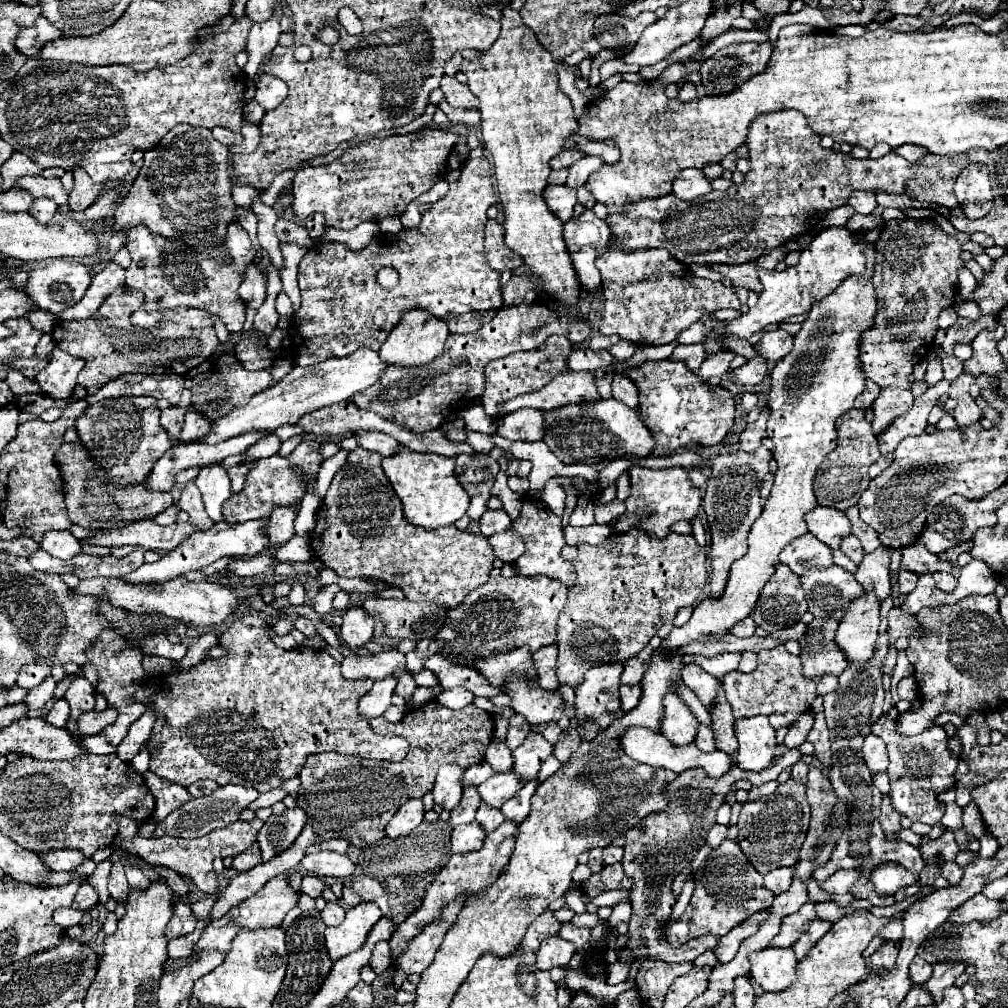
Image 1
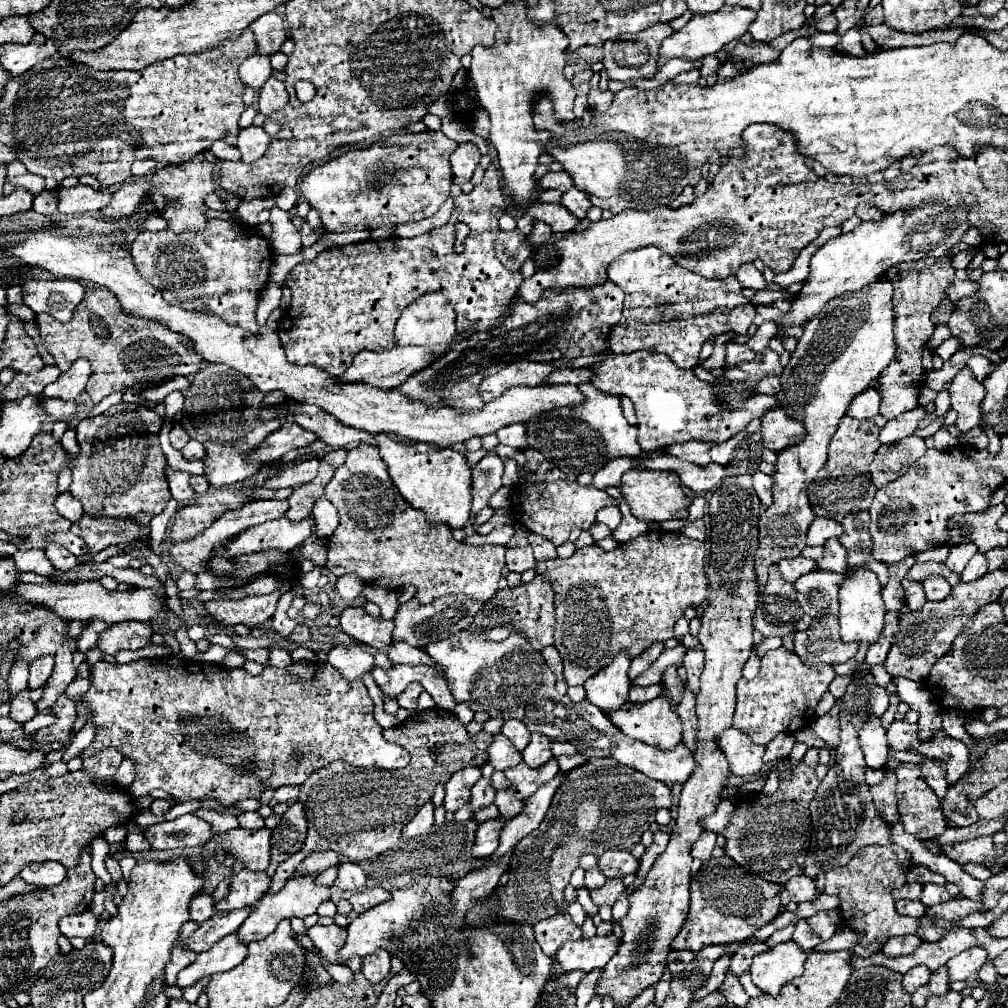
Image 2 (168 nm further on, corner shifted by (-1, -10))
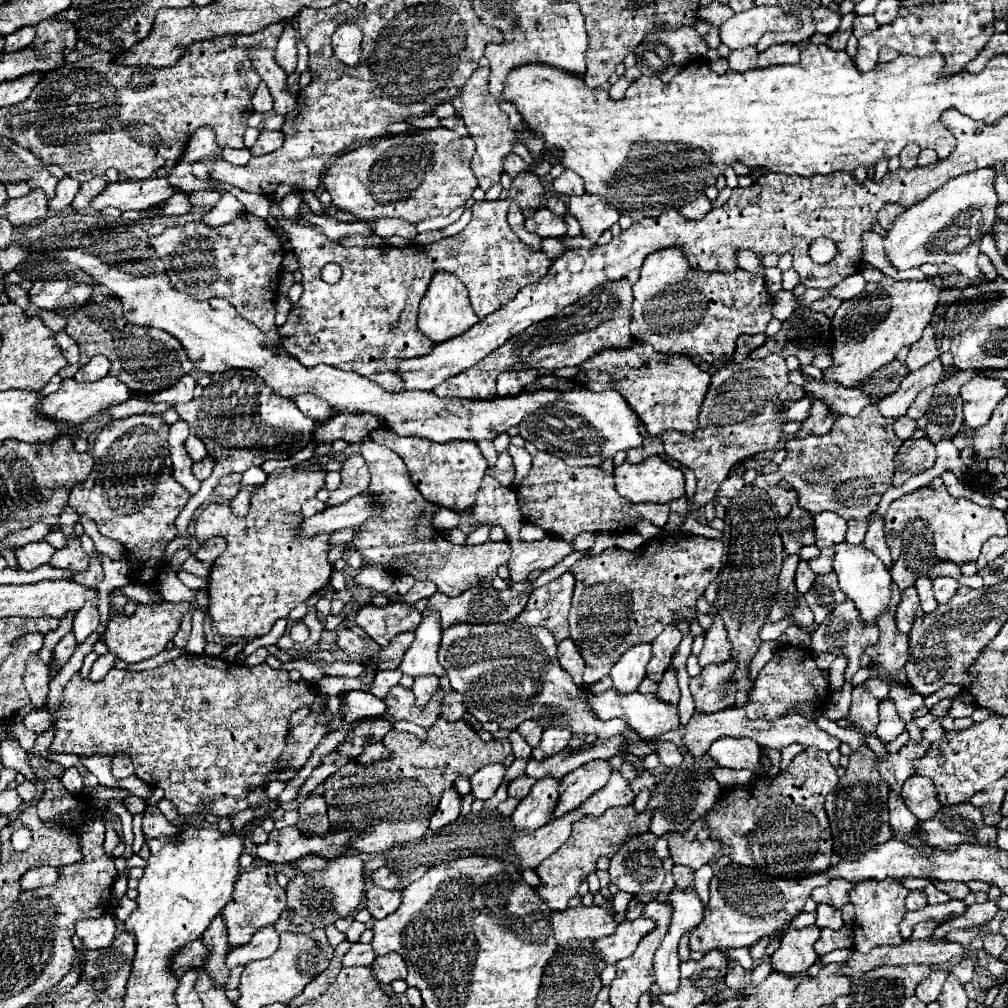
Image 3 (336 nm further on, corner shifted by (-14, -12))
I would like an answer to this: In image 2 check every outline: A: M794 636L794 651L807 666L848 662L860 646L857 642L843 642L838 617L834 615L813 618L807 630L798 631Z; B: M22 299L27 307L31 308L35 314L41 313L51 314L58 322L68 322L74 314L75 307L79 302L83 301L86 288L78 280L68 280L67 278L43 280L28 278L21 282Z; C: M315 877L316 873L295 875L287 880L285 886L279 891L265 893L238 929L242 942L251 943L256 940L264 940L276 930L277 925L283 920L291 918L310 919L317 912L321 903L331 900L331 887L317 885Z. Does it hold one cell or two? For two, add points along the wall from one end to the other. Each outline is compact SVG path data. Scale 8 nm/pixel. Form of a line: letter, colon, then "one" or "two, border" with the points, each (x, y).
A: one
B: one
C: one

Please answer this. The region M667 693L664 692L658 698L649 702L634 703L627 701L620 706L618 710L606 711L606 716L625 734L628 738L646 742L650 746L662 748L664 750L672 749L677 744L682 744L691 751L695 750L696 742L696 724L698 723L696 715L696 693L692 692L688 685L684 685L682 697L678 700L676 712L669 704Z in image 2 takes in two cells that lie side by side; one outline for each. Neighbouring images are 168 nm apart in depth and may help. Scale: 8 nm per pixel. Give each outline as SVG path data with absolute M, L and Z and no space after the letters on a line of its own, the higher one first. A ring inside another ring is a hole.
M684 685L682 697L678 700L677 715L682 722L682 743L691 751L695 750L696 724L696 693L692 692L688 685Z
M664 692L661 696L649 702L634 703L627 701L618 710L606 711L606 716L628 738L669 750L677 746L677 744L682 744L682 722L680 722L677 711L675 712L669 704L667 696L667 693Z

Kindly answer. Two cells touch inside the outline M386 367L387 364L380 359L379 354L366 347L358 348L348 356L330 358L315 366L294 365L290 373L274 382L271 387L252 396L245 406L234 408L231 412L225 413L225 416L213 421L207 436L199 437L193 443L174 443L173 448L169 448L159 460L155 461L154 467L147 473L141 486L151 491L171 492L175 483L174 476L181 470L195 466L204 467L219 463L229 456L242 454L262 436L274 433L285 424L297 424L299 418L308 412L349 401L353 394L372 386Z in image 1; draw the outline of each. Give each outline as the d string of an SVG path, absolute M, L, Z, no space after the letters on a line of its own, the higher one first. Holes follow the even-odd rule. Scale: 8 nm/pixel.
M366 347L358 348L348 356L330 358L315 366L294 365L290 373L274 382L271 387L252 396L245 406L234 408L213 421L207 436L199 437L194 442L216 445L230 441L235 436L249 435L251 432L274 433L285 424L297 424L299 418L308 412L349 401L353 394L372 386L386 367L387 364L380 359L379 354Z
M251 432L249 435L240 435L235 436L230 441L225 441L225 443L220 443L216 445L209 444L200 444L200 443L189 443L189 442L176 442L173 445L173 448L169 448L167 452L163 454L162 457L159 457L159 460L155 461L154 467L152 467L150 473L147 473L147 476L142 483L146 490L159 491L159 492L171 492L172 486L175 483L176 474L181 470L186 470L192 467L204 467L208 464L219 463L224 458L229 456L234 456L235 454L239 455L242 452L245 452L249 446L255 444L258 439L266 435L267 432Z

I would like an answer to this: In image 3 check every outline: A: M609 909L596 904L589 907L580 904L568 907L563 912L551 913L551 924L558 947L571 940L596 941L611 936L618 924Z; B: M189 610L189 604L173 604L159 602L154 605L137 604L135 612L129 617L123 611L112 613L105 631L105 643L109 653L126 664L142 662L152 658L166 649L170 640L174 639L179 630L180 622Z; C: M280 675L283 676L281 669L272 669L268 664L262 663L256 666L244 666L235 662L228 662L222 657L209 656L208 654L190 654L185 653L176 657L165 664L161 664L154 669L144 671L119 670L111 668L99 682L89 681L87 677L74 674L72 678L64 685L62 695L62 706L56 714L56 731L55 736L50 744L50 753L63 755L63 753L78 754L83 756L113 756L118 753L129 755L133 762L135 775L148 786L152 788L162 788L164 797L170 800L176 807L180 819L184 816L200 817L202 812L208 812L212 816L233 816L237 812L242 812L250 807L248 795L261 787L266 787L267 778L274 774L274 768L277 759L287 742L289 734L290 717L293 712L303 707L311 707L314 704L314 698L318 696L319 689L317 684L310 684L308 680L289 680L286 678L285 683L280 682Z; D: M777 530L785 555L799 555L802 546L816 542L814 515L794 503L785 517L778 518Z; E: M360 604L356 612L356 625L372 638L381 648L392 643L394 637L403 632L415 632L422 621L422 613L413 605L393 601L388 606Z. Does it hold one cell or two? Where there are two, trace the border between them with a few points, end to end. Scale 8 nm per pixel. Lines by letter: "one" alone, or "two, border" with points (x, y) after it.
A: one
B: one
C: one
D: one
E: one

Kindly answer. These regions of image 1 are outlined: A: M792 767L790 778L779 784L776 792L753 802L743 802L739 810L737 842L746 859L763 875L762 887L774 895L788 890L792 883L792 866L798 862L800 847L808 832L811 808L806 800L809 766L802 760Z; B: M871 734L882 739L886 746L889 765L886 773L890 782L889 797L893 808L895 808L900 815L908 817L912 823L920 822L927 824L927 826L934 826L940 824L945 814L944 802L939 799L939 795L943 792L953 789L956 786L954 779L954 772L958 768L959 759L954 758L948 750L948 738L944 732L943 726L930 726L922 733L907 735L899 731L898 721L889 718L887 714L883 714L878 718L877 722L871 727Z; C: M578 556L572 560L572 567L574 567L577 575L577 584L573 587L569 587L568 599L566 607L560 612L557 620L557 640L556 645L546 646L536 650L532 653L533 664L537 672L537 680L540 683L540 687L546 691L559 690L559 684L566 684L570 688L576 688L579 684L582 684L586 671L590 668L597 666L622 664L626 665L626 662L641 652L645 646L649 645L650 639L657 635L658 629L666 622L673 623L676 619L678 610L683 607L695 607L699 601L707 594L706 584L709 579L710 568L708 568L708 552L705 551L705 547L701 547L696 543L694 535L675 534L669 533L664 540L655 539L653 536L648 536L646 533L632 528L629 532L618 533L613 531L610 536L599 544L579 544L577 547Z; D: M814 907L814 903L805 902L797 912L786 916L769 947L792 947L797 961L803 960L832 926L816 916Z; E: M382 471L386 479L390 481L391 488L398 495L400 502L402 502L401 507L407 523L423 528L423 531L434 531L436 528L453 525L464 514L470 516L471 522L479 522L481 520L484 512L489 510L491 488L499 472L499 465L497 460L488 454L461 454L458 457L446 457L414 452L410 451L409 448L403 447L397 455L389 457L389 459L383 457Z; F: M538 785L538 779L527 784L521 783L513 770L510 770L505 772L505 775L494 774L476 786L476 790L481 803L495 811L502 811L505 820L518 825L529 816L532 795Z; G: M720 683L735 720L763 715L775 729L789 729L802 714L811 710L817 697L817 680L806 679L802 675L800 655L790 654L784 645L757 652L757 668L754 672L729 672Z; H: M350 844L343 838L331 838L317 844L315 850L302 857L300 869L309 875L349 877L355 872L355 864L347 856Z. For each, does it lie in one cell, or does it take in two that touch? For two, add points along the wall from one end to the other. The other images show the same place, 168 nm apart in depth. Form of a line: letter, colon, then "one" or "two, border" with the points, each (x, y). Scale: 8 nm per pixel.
A: two, border (790, 867), (776, 867), (763, 875)
B: one
C: two, border (556, 645), (557, 656), (554, 673), (559, 683)
D: two, border (816, 917), (805, 927), (791, 946)
E: two, border (455, 457), (454, 475), (469, 498), (466, 513)
F: two, border (523, 784), (499, 808), (500, 810)
G: one
H: two, border (315, 850), (328, 849), (345, 854)

